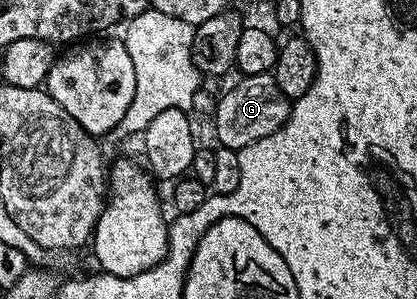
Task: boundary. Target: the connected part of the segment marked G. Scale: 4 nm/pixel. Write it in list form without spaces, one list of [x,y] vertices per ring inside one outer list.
[[[269,73],[244,76],[231,93],[220,96],[217,101],[218,140],[216,142],[236,152],[242,147],[275,133],[289,120],[290,100],[286,99],[276,79]]]

